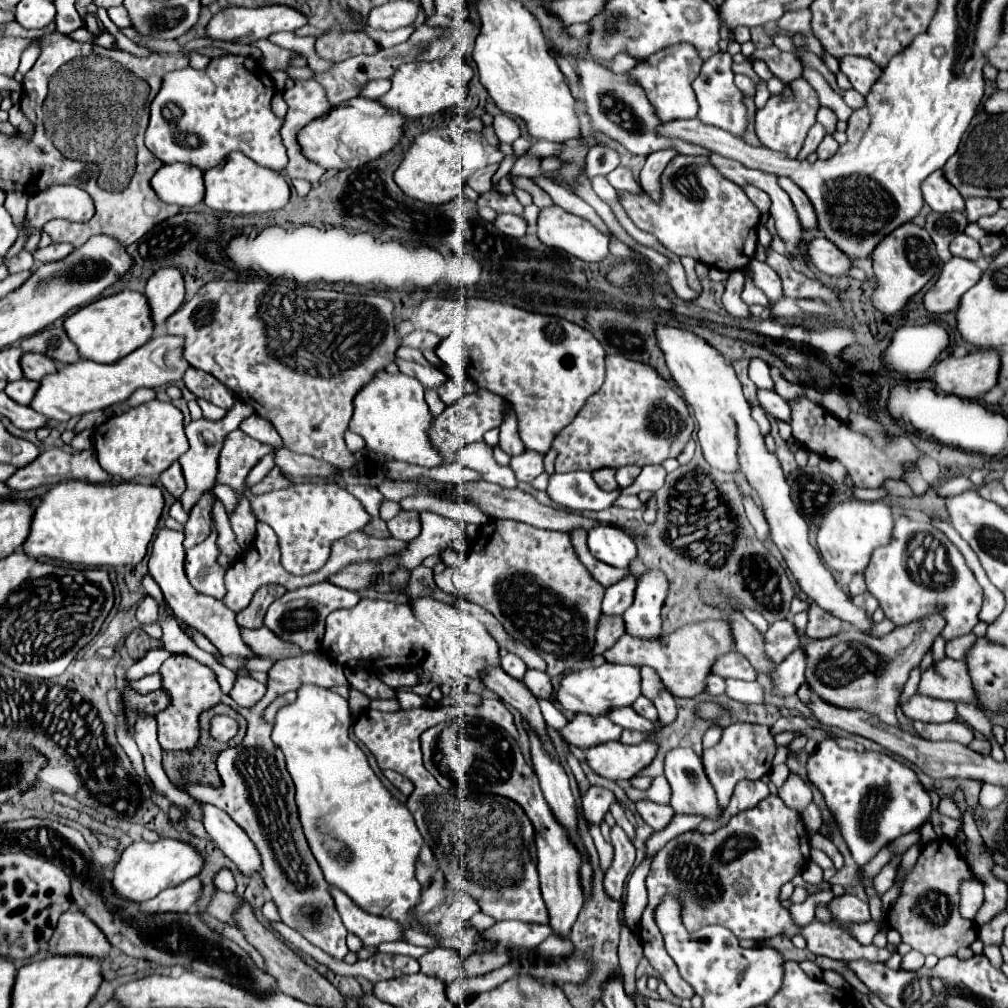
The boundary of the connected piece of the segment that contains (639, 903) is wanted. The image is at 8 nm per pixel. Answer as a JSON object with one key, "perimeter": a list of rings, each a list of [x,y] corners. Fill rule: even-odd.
{"perimeter":[[[652,857],[642,861],[630,875],[628,879],[628,887],[626,887],[626,925],[636,933],[638,931],[638,923],[640,923],[640,915],[642,915],[642,909],[646,907],[646,875],[648,875],[648,869],[650,869],[650,863],[652,863]]]}

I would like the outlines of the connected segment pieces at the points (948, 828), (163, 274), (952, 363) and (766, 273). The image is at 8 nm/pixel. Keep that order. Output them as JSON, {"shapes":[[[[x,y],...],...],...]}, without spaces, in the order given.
{"shapes":[[[[928,788],[925,789],[928,791],[932,799],[931,824],[936,832],[937,837],[939,839],[953,839],[954,835],[958,831],[959,822],[955,819],[939,814],[937,812],[937,803],[940,802],[940,798],[935,791],[932,791]]],[[[178,269],[156,271],[146,285],[146,299],[154,325],[162,325],[184,301],[184,281]]],[[[982,349],[964,357],[946,357],[934,369],[934,385],[942,393],[978,399],[996,385],[1000,355],[996,349]]],[[[754,259],[746,269],[752,271],[754,283],[766,293],[766,297],[770,301],[770,311],[774,311],[776,303],[780,299],[784,299],[784,291],[782,291],[782,283],[780,283],[778,273],[774,269],[770,269],[766,263],[760,263],[758,259]]]]}

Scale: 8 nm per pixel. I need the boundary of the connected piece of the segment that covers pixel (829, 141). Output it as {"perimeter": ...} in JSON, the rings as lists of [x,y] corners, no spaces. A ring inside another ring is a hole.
{"perimeter":[[[826,135],[824,139],[822,139],[822,143],[818,145],[818,149],[816,149],[816,153],[818,153],[818,159],[828,159],[828,157],[832,157],[834,153],[836,153],[836,149],[838,149],[840,145],[834,141],[834,137],[832,135]]]}

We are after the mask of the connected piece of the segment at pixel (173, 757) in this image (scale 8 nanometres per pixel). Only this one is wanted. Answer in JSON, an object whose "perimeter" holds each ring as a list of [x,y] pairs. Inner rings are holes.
{"perimeter":[[[200,729],[200,739],[194,749],[172,753],[164,751],[162,765],[175,786],[199,783],[218,787],[222,781],[216,771],[216,757],[226,747],[230,747],[230,743],[218,743],[206,729]]]}

